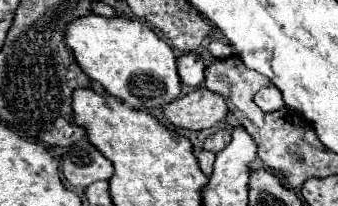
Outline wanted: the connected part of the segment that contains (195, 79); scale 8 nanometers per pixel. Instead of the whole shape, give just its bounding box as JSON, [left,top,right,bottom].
[177,52,205,86]

